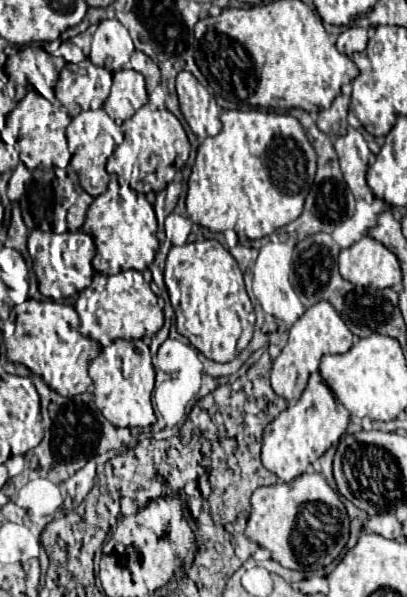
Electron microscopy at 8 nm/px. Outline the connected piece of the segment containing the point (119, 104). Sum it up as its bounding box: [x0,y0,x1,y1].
[104,69,148,121]

